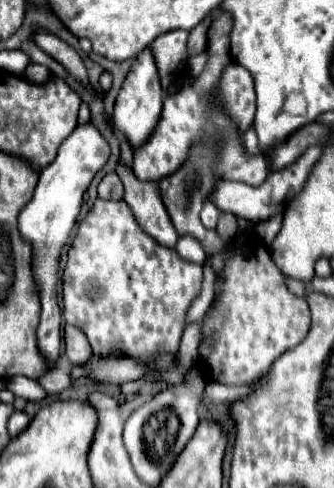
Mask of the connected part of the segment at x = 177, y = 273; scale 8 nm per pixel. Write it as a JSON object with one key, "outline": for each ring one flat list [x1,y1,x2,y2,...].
{"outline":[[97,199,79,223,79,231,69,247,63,271,63,319,87,335,95,355,105,355,113,347,121,347,127,357,149,361,155,355,175,353,179,349,185,313,199,295,201,281,203,267,183,261,175,249,167,249,143,233,125,201]]}

